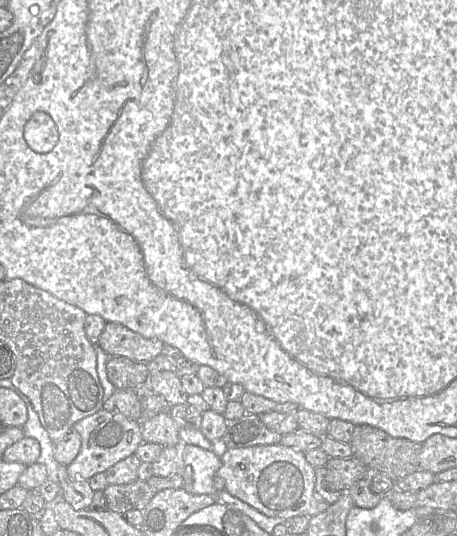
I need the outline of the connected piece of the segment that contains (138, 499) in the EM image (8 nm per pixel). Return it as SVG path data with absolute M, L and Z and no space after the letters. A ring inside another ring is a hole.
M135 481L122 485L108 485L105 490L108 509L123 514L131 509L143 510L156 491L146 481Z

